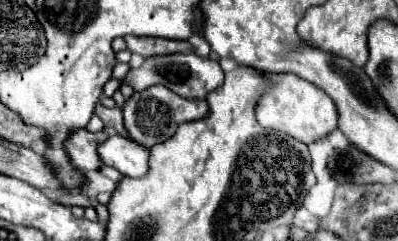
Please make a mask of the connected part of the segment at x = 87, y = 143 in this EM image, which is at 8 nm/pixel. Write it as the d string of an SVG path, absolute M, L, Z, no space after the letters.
M85 128L73 130L69 138L65 140L65 152L73 166L77 166L81 172L99 170L101 160L97 156L97 144L105 140L105 132L87 132Z

